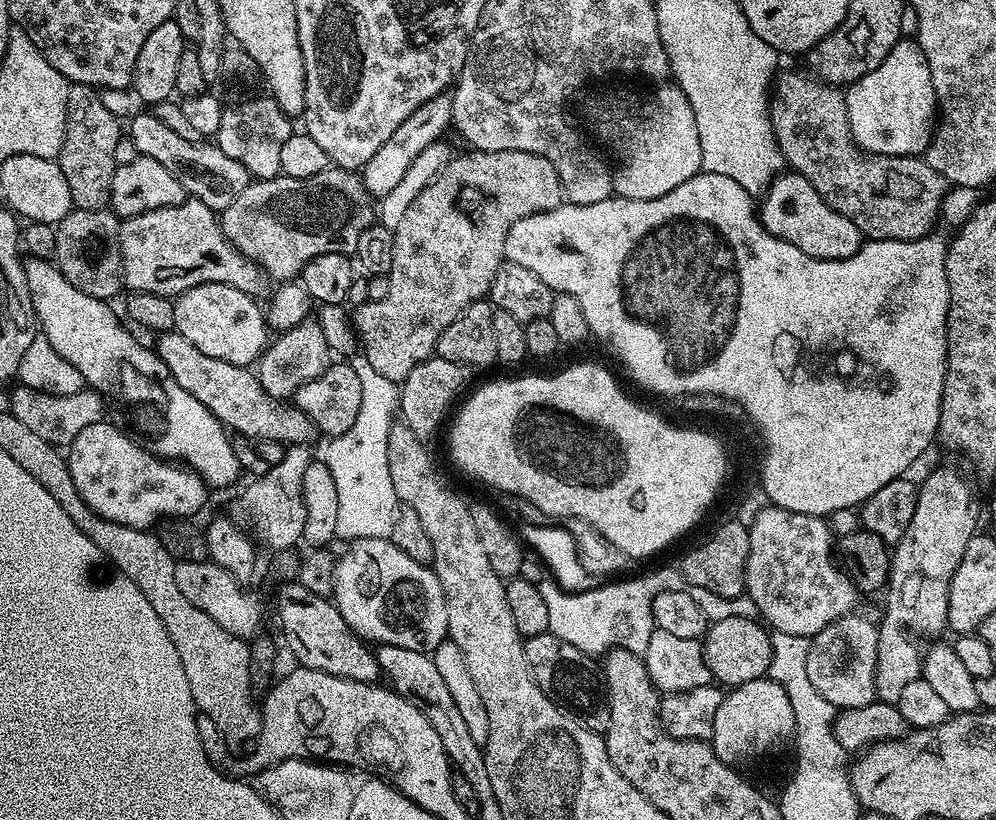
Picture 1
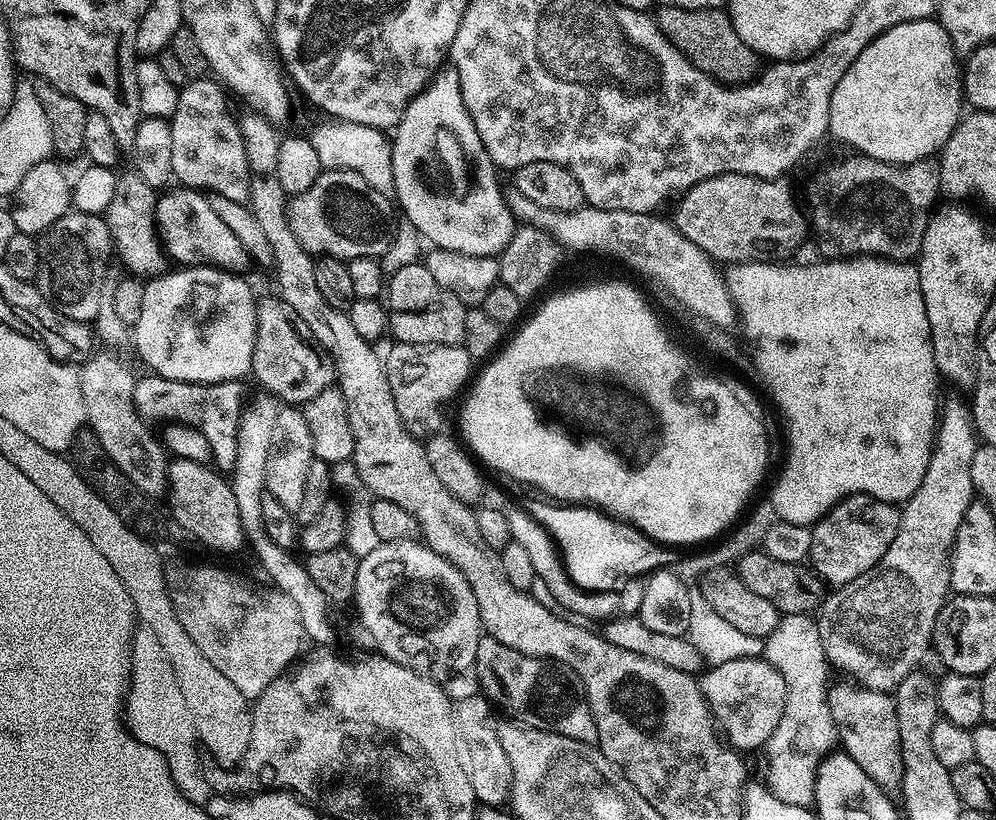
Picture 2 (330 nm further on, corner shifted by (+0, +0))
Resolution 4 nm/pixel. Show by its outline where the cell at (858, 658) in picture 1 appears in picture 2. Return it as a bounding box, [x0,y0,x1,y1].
[818,400,978,693]

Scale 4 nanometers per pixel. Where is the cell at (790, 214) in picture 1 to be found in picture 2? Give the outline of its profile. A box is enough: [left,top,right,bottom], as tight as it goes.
[670,174,806,265]

